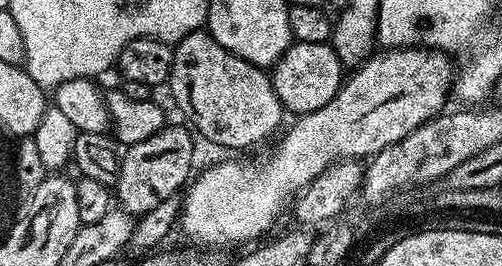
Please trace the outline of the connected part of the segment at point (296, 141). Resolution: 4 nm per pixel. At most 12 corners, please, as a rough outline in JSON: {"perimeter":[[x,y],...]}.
{"perimeter":[[379,51],[260,168],[222,160],[184,192],[202,250],[265,237],[337,160],[372,158],[447,107],[456,64]]}

